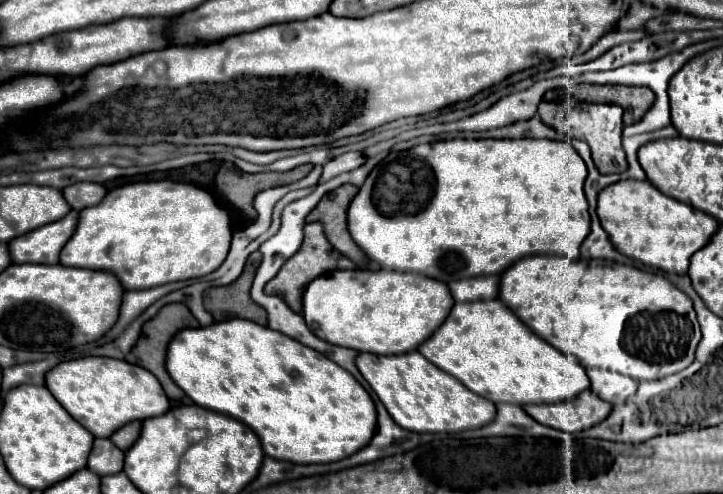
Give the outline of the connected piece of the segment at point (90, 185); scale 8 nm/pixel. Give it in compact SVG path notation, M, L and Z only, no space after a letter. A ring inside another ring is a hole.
M76 182L62 190L66 196L66 202L74 210L84 210L88 206L96 206L106 196L106 188L96 182Z

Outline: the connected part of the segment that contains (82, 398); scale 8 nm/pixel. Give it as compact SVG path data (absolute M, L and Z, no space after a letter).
M88 356L60 362L46 374L46 388L66 412L96 438L110 438L110 434L120 426L126 426L126 422L142 422L170 410L170 400L156 376L142 366L128 364L126 360Z

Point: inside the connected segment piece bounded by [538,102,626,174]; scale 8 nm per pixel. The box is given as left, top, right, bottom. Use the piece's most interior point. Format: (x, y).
(600, 125)

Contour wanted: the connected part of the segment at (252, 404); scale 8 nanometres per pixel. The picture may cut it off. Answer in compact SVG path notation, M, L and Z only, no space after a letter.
M230 318L206 328L180 330L168 346L166 370L194 404L250 426L270 458L282 458L292 464L338 462L368 446L376 430L376 406L350 372L290 336L250 320Z

